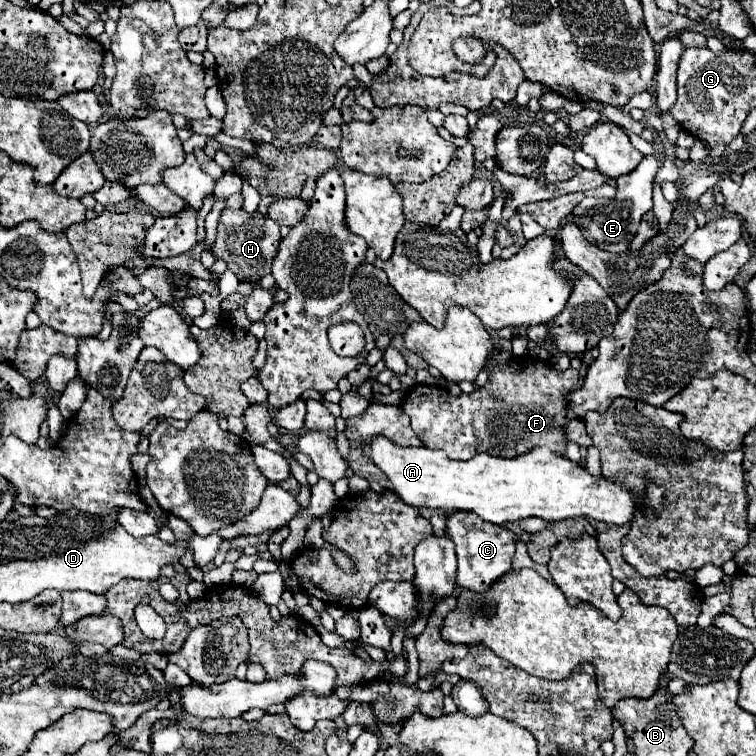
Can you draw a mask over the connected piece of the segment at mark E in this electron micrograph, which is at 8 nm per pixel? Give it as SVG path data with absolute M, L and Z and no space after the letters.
M645 157L635 171L623 177L617 177L617 193L615 193L617 203L605 203L595 209L593 197L583 199L571 213L571 221L581 229L583 237L587 237L587 241L591 241L595 247L603 251L611 251L611 253L627 251L633 237L637 235L641 217L653 207L651 187L653 187L653 177L659 171L659 167L661 167L661 161L657 157Z

